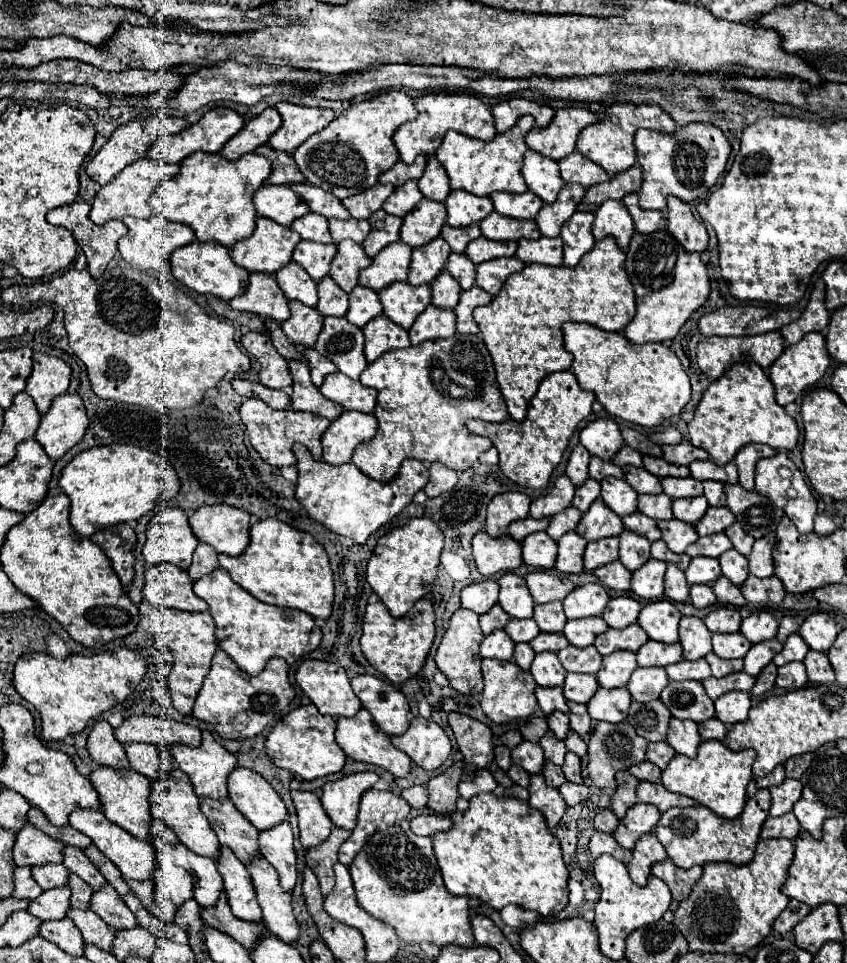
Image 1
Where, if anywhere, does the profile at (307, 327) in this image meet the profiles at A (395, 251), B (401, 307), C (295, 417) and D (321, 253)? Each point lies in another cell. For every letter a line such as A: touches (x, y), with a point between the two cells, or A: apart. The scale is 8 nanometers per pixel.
A: apart
B: apart
C: apart
D: apart

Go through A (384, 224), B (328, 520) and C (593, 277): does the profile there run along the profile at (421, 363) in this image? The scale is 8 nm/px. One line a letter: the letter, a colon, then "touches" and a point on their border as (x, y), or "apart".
A: apart
B: touches (393, 477)
C: touches (495, 374)

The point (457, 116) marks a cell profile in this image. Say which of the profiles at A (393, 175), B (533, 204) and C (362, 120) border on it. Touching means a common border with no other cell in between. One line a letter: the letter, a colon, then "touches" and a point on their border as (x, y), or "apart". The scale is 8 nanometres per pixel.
A: touches (413, 161)
B: apart
C: touches (402, 124)

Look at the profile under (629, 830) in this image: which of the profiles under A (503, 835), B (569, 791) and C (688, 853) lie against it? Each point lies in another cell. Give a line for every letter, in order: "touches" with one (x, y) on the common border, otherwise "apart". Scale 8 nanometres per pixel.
A: apart
B: apart
C: touches (657, 822)

